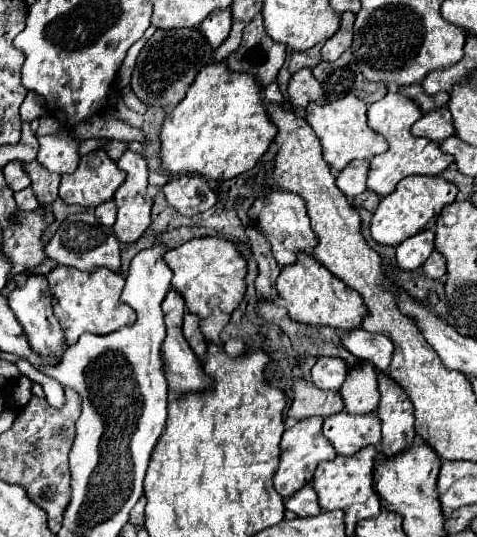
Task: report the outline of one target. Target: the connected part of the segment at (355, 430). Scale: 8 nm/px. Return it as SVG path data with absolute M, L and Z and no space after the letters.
M346 412L324 418L324 436L330 440L338 456L354 456L370 444L380 444L380 418L374 414L352 416Z

